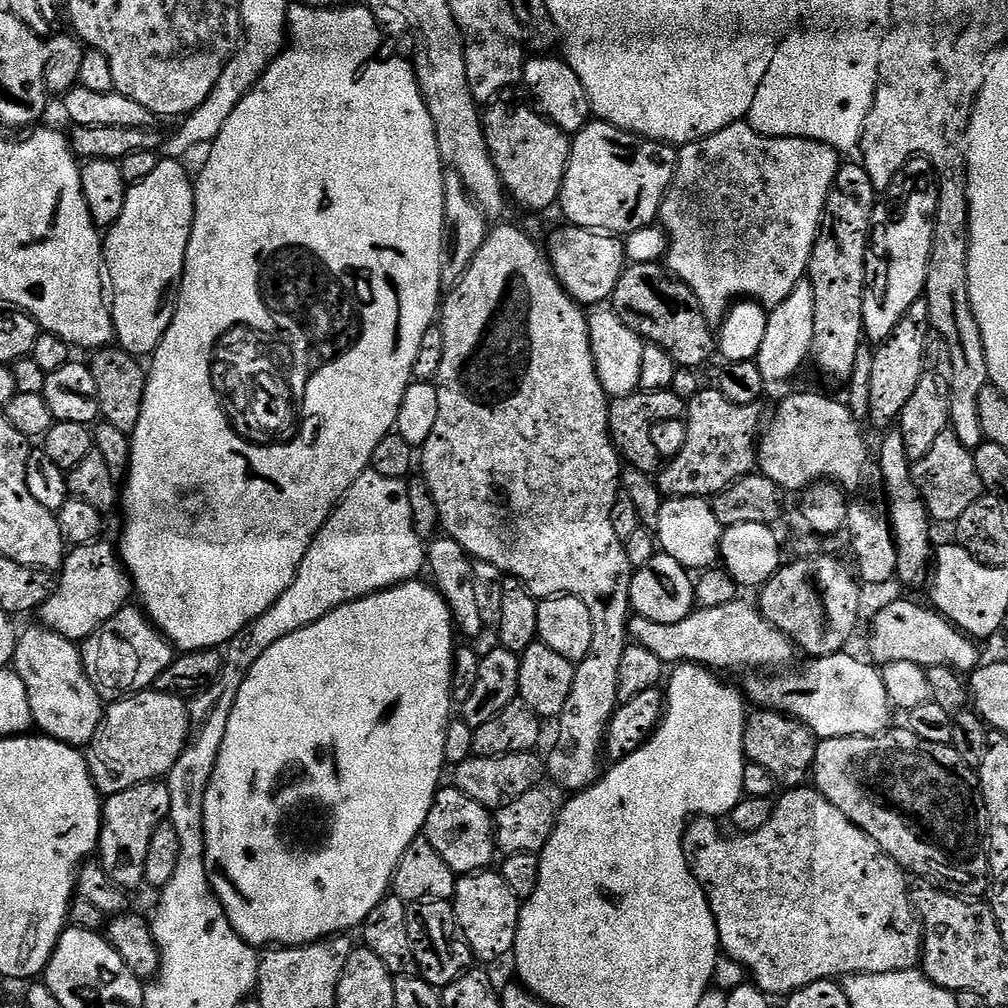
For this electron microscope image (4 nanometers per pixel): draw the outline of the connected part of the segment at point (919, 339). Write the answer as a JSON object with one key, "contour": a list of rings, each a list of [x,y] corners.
{"contour":[[[921,298],[906,310],[902,322],[894,326],[894,334],[875,349],[872,356],[872,373],[868,376],[868,416],[879,430],[888,430],[899,421],[910,394],[918,390],[918,382],[924,373],[926,359],[926,334],[933,331],[930,320],[930,306],[927,299]]]}

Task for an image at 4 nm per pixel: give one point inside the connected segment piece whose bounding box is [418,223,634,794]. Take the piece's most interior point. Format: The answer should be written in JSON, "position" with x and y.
{"position":[521,464]}

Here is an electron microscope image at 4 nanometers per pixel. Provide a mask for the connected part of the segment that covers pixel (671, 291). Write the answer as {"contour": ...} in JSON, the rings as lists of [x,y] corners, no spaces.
{"contour":[[[629,263],[618,278],[618,286],[614,286],[610,307],[634,334],[647,343],[662,346],[679,367],[700,370],[712,352],[714,356],[714,328],[702,314],[698,298],[690,286],[666,274],[659,263]]]}

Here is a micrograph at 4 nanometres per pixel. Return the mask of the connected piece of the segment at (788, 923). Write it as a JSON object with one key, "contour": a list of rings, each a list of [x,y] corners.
{"contour":[[[815,787],[790,788],[783,795],[780,804],[778,800],[773,807],[770,822],[766,822],[754,832],[723,836],[719,826],[716,825],[719,823],[712,818],[693,819],[684,830],[686,862],[708,899],[708,905],[720,935],[720,947],[723,955],[729,956],[734,962],[741,964],[745,973],[750,977],[751,983],[772,998],[775,996],[787,998],[799,988],[805,988],[819,980],[861,976],[867,972],[886,974],[887,972],[913,971],[922,960],[924,934],[916,915],[916,909],[912,907],[909,877],[904,869],[900,868],[880,849],[878,842],[874,842],[874,838],[870,838],[858,826],[854,826],[854,822],[850,822],[850,818],[846,818],[846,814],[842,814],[842,810],[838,810],[838,806],[830,803],[821,792],[816,791]]]}

